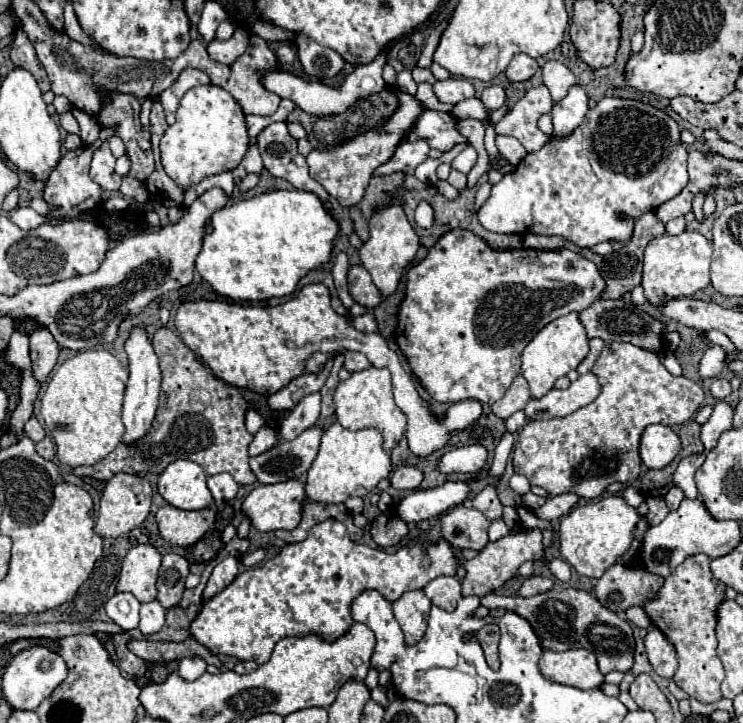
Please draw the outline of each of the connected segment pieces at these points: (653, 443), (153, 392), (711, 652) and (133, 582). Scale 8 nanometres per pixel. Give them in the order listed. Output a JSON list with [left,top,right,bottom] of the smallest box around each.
[[640,425,680,469],[122,325,160,443],[644,555,726,703],[116,545,162,603]]

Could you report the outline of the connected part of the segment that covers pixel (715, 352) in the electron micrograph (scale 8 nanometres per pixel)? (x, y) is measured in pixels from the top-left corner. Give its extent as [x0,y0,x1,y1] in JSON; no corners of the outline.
[700,347,726,379]

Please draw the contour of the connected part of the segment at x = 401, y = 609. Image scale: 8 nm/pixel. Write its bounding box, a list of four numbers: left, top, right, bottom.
[392,589,430,645]

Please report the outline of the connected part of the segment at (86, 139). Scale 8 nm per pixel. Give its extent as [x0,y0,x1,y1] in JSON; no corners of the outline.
[72,109,100,145]

